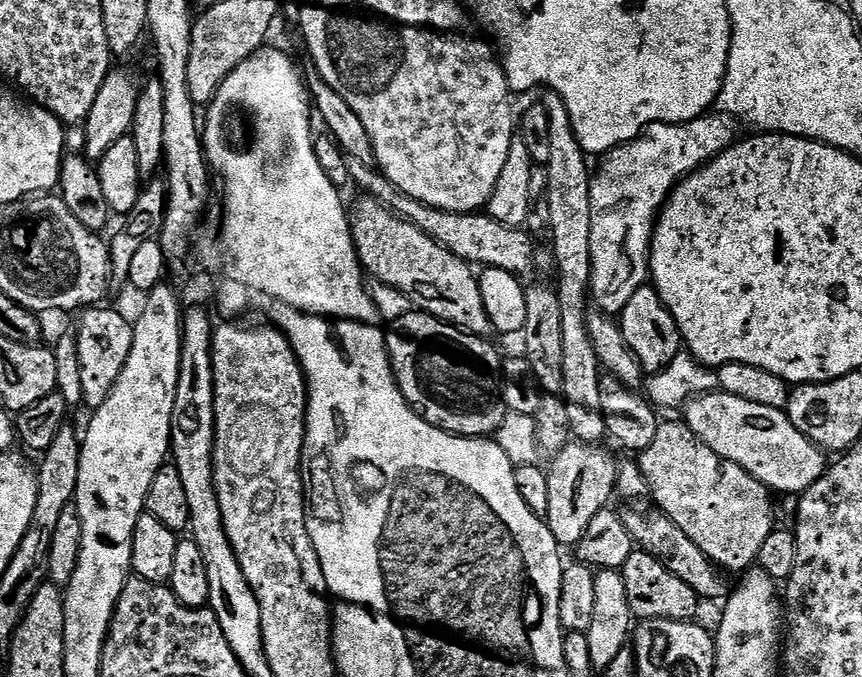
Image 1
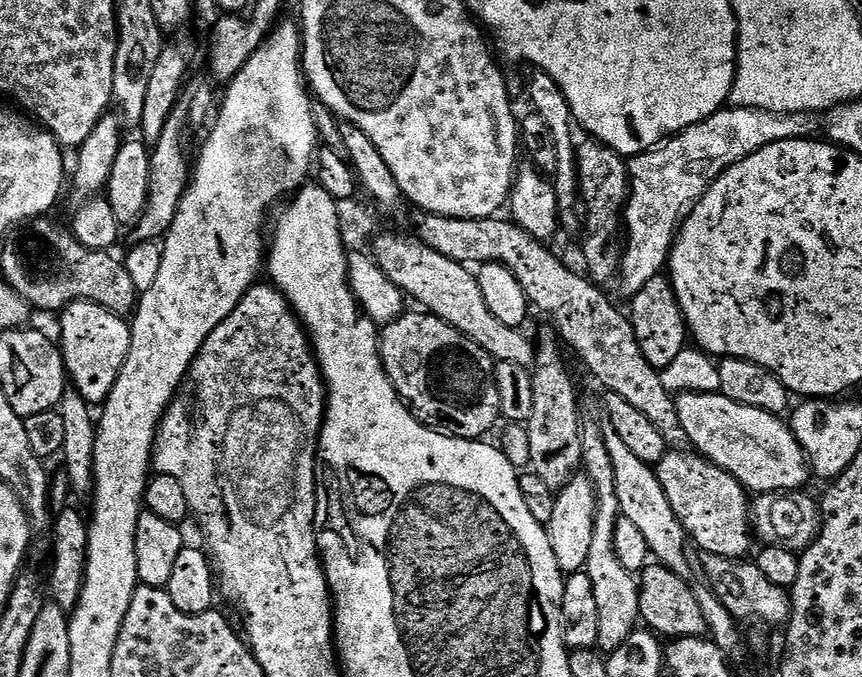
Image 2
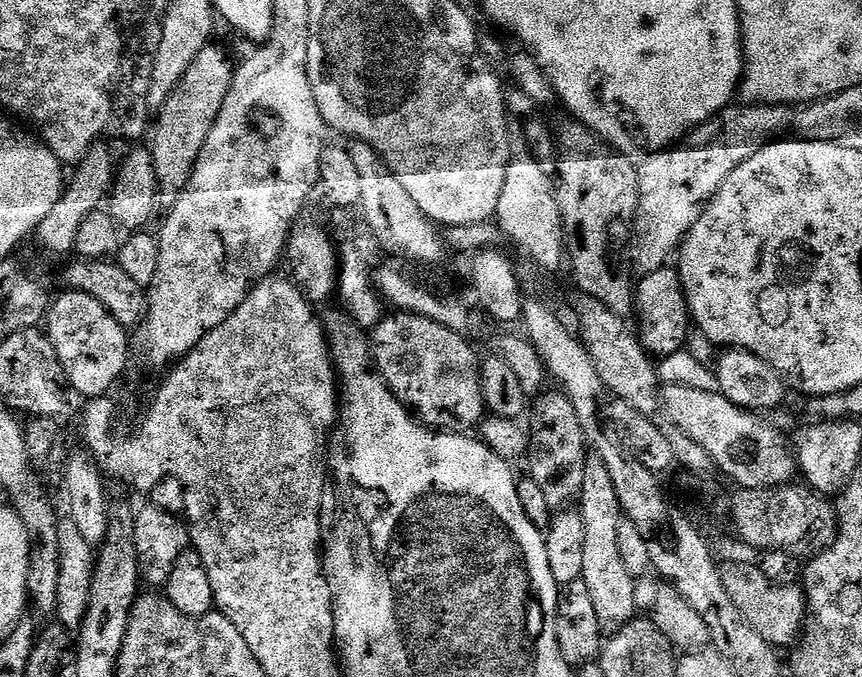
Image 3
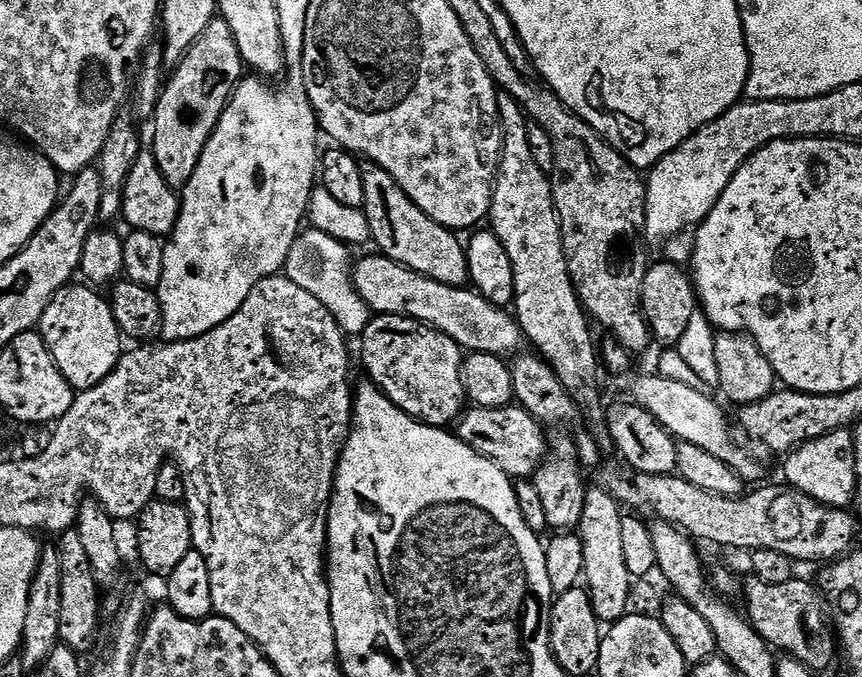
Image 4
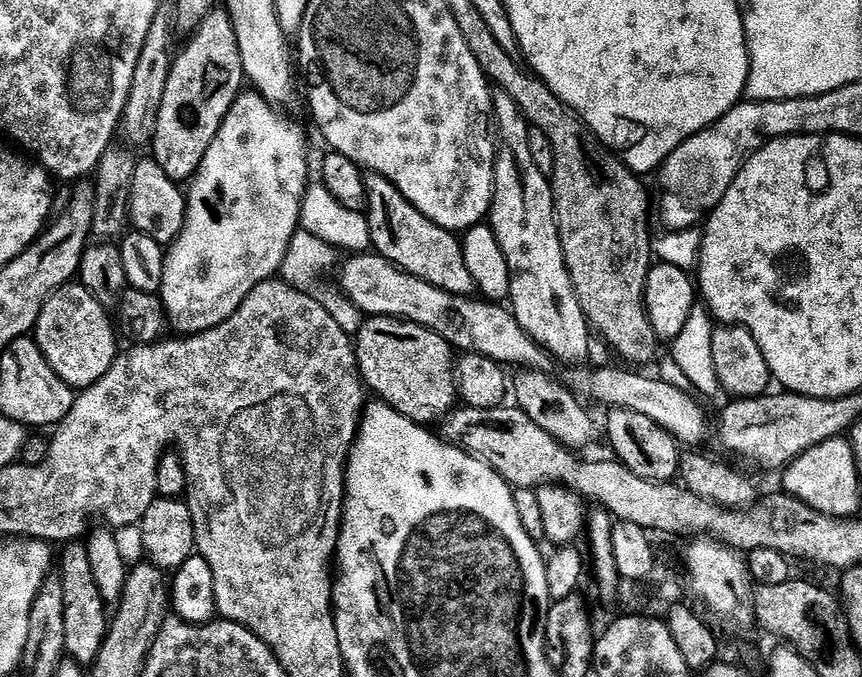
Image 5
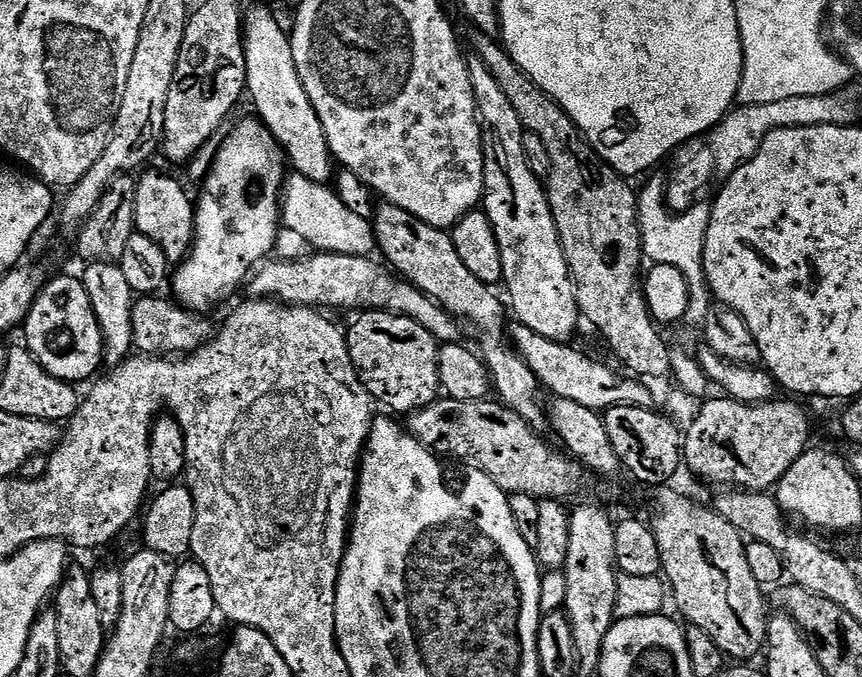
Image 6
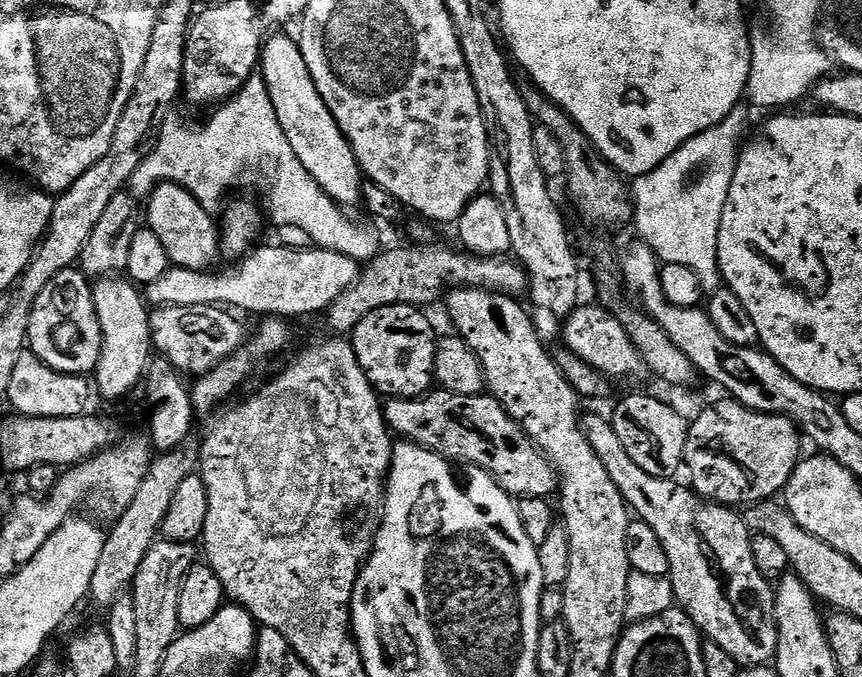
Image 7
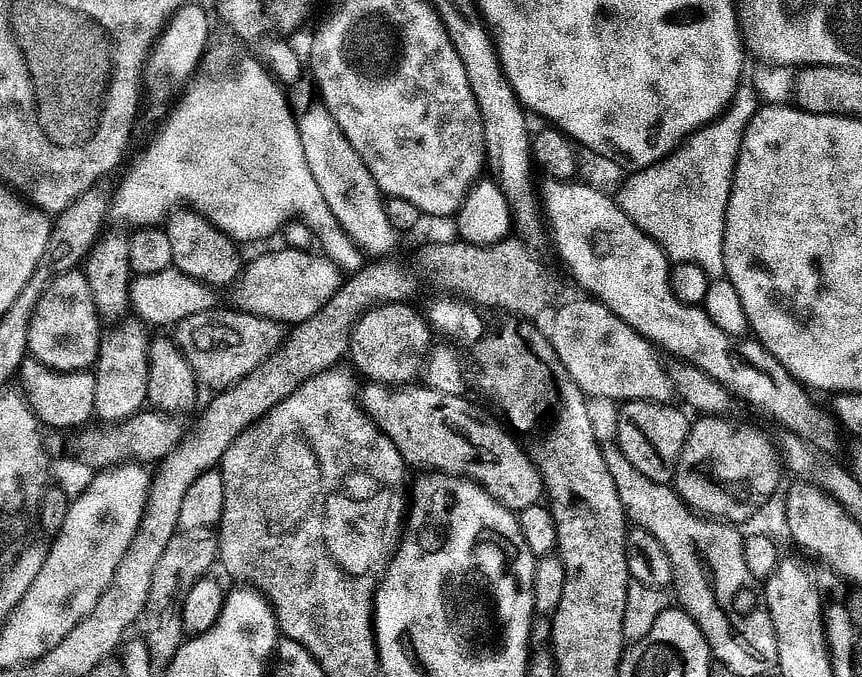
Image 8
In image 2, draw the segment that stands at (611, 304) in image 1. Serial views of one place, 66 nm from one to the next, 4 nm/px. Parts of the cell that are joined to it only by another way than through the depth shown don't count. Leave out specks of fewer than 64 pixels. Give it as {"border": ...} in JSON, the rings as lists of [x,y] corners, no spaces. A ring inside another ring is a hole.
{"border":[[[725,106],[710,118],[675,133],[650,151],[631,157],[630,191],[628,203],[622,213],[626,232],[629,232],[628,245],[623,245],[618,273],[619,279],[624,279],[624,288],[628,294],[642,290],[642,286],[646,286],[650,278],[665,271],[668,258],[672,255],[672,243],[676,240],[678,225],[691,212],[693,204],[706,194],[712,181],[717,180],[731,164],[742,162],[742,158],[754,154],[759,148],[765,148],[768,144],[815,137],[819,133],[816,131],[820,128],[820,120],[819,115],[807,112],[767,112],[761,108]]]}

